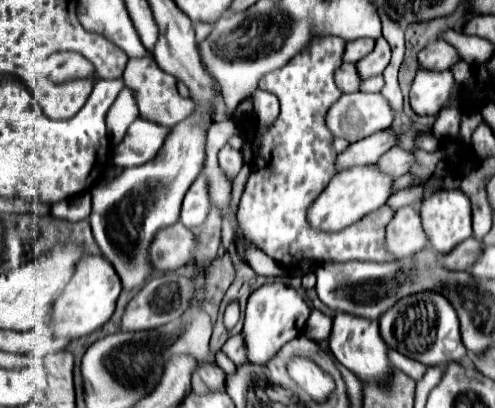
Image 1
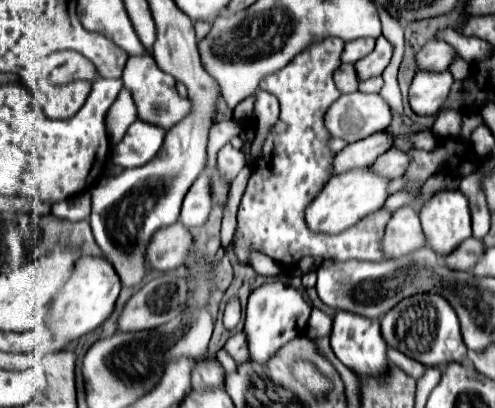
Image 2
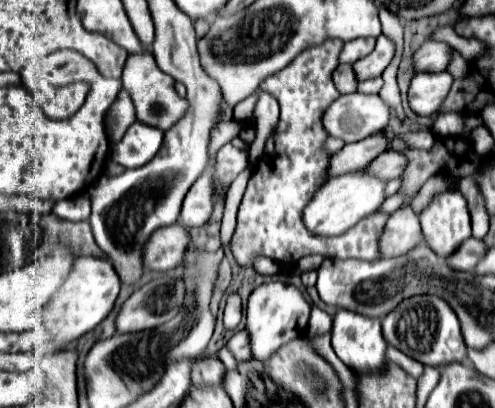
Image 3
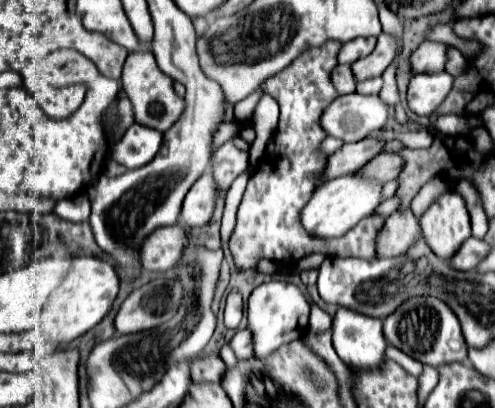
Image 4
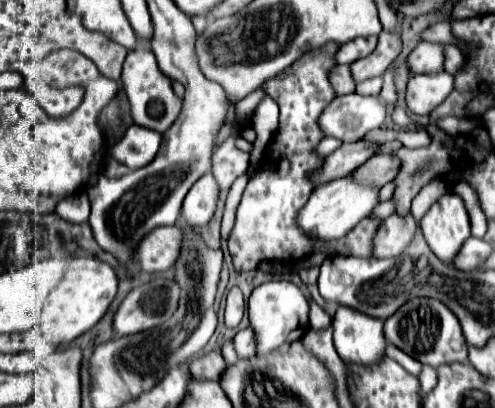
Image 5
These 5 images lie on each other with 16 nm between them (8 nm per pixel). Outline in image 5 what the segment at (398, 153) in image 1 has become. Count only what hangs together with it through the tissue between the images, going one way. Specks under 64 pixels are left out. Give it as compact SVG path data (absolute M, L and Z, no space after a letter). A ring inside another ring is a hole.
M378 154L372 160L368 160L368 164L364 164L364 168L356 170L354 176L360 176L360 180L372 180L374 184L384 186L386 182L396 178L400 166L402 166L402 162L400 162L398 156Z

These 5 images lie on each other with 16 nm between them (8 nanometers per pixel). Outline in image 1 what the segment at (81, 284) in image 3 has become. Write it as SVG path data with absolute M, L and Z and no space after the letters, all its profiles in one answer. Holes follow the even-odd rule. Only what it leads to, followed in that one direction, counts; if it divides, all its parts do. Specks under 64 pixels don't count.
M84 256L84 260L80 260L80 264L76 266L76 272L68 282L68 288L64 288L64 292L54 304L52 328L56 338L74 340L102 328L114 314L120 290L120 278L112 264L108 264L108 260L104 260L102 256Z

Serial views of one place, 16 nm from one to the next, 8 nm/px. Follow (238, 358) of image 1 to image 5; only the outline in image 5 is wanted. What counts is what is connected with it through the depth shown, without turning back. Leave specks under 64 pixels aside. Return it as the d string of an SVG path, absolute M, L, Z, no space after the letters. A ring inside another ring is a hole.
M246 328L246 330L240 330L240 332L232 338L232 342L234 342L234 350L236 350L238 358L248 358L248 356L250 356L250 348L252 348L254 344L252 344L252 332L248 332L248 328Z

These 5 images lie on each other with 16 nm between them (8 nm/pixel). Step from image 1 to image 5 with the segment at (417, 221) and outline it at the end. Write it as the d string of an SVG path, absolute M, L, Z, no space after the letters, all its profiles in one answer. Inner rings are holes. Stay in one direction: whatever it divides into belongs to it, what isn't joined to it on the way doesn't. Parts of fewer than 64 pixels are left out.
M406 212L404 216L392 214L384 220L380 226L380 232L376 232L374 248L376 258L394 258L400 256L406 246L414 240L418 232L418 222L414 220L412 212Z

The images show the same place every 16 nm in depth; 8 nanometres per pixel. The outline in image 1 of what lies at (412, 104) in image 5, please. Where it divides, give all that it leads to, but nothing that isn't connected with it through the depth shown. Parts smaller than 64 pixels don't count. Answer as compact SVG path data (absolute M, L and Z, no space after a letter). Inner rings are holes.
M418 70L412 90L410 90L410 104L412 110L420 116L438 114L444 104L448 102L454 88L454 74L452 70Z

